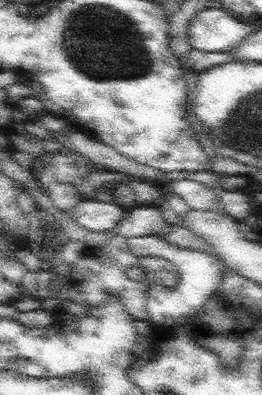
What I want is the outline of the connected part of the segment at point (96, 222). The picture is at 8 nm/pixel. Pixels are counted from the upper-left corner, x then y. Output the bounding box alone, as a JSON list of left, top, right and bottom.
[75,200,125,235]

